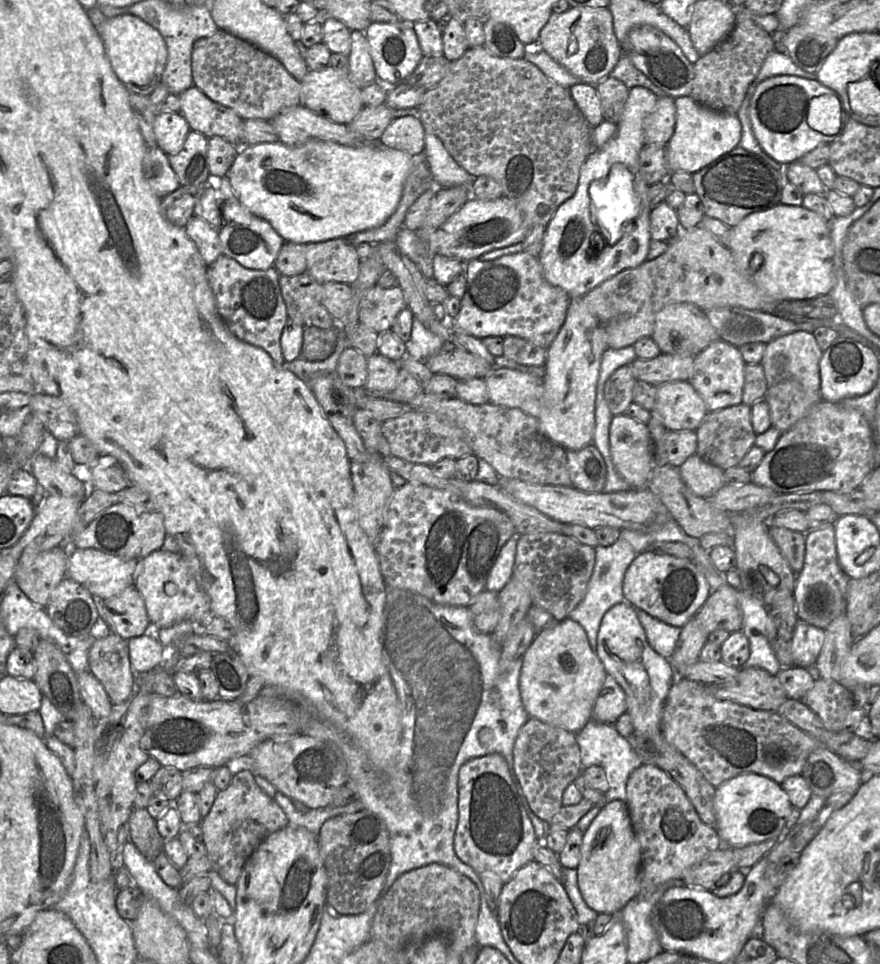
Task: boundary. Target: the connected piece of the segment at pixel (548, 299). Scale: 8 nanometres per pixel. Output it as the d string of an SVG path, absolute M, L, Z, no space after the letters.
M521 251L488 261L472 259L464 267L466 287L460 311L449 324L452 331L480 340L489 336L517 336L549 348L565 321L571 297L545 279L538 256Z

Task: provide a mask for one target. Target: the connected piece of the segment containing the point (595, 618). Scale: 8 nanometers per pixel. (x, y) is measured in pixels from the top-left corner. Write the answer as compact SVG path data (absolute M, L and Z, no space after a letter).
M621 538L611 546L602 547L597 545L594 550L595 562L586 594L577 607L569 613L568 618L583 627L591 649L596 652L597 634L602 618L612 606L625 601L622 590L623 579L627 568L637 553L630 543Z

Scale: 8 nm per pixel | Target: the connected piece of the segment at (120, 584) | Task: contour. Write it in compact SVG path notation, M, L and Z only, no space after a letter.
M71 548L67 576L85 587L94 598L107 599L134 584L138 561L93 548Z

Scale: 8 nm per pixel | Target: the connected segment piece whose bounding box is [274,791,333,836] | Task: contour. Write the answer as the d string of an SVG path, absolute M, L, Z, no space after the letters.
M277 791L274 800L287 815L289 824L302 826L315 835L319 835L323 824L331 817L331 808L311 809L305 813L299 812L293 805L292 799Z

